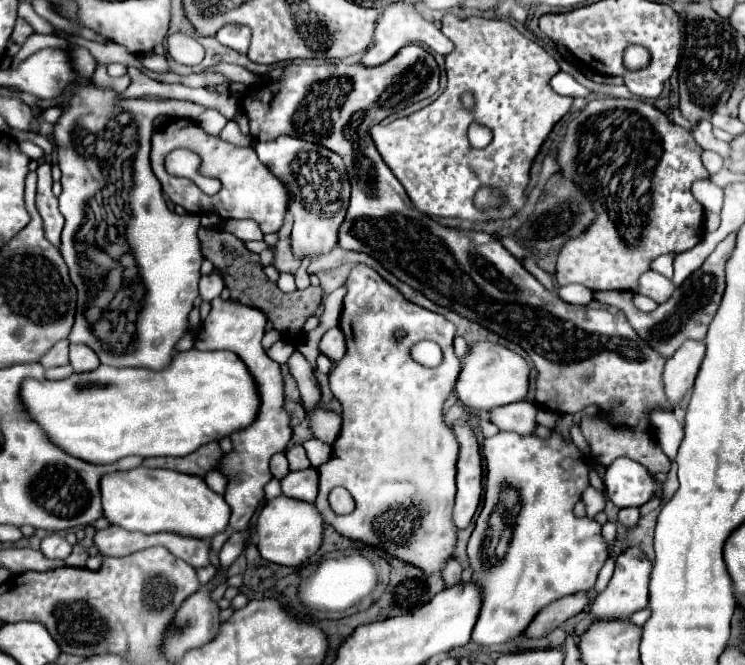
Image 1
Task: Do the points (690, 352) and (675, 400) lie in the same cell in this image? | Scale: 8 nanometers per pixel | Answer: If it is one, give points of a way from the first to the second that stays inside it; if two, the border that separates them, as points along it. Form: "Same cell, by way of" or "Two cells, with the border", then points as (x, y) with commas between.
Same cell, by way of (680, 376)

